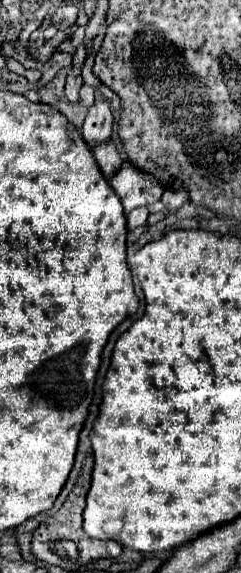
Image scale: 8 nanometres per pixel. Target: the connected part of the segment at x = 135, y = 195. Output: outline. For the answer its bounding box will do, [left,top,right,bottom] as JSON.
[109,161,165,213]

